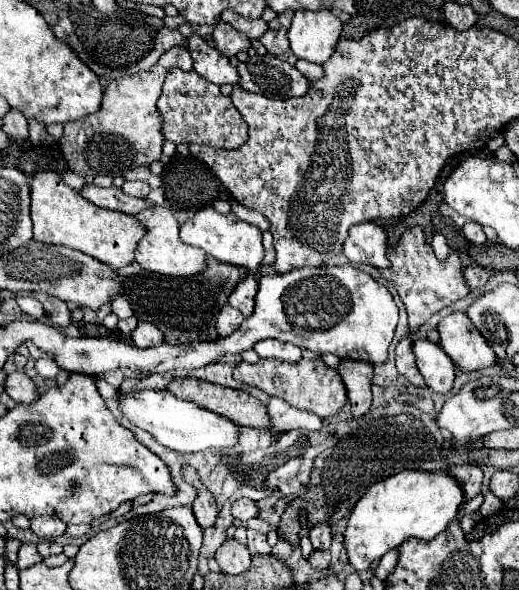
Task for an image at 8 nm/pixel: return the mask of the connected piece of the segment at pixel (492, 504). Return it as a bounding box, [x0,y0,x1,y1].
[479,490,501,516]

